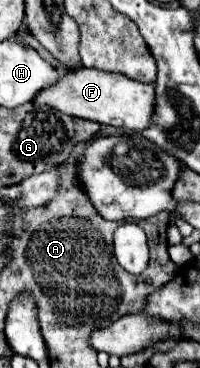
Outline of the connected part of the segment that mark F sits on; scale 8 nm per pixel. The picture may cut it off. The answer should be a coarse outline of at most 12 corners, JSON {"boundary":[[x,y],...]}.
{"boundary":[[81,67],[33,97],[65,115],[145,129],[155,85]]}

